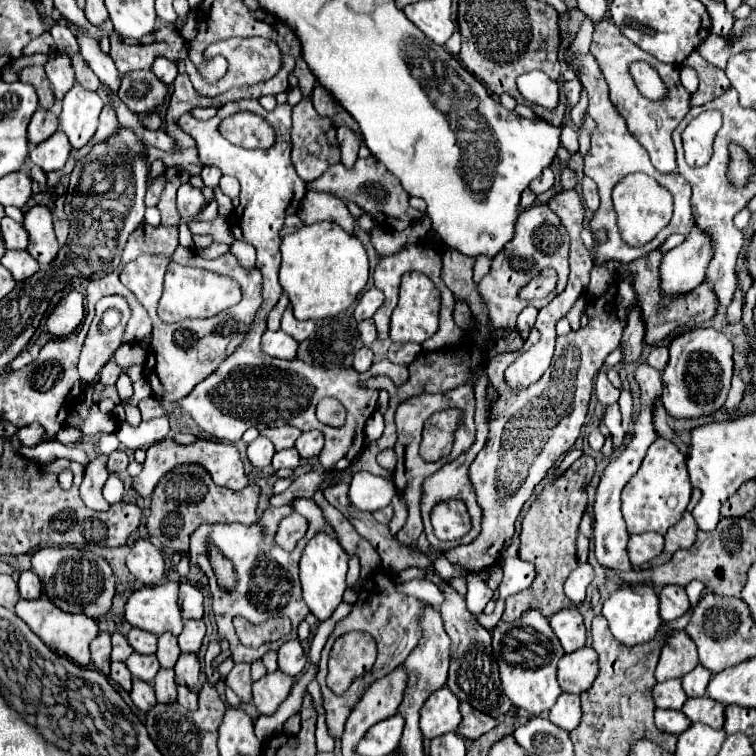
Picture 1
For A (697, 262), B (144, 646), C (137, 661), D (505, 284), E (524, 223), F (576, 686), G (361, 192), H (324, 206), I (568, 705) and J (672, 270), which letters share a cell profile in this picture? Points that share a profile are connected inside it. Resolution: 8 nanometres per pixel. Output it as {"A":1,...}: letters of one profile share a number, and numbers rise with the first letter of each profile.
{"A":1,"B":2,"C":3,"D":4,"E":4,"F":5,"G":6,"H":7,"I":8,"J":1}

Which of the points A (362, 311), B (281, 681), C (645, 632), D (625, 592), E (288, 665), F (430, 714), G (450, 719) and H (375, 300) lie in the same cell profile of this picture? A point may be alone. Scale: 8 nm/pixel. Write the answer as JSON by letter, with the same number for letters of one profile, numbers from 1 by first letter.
{"A":1,"B":2,"C":3,"D":3,"E":4,"F":5,"G":5,"H":1}

